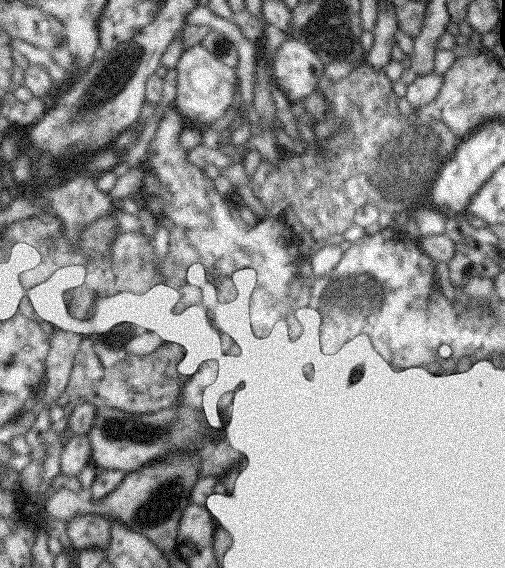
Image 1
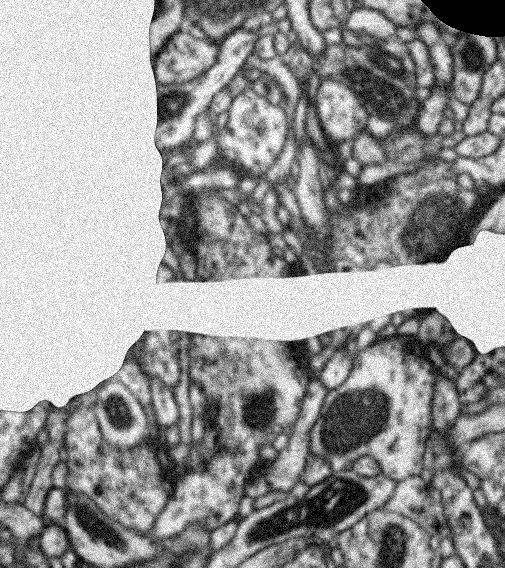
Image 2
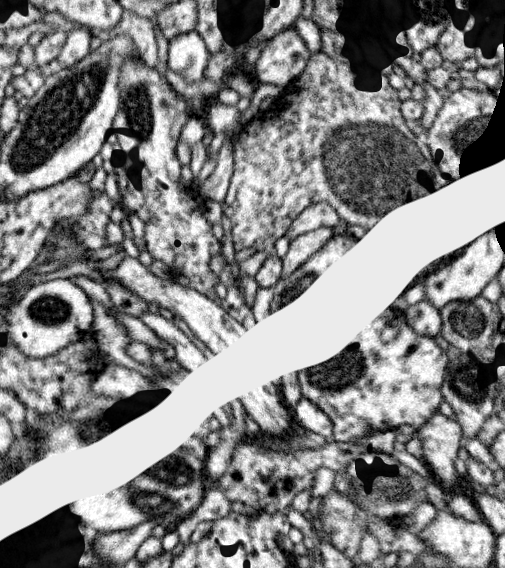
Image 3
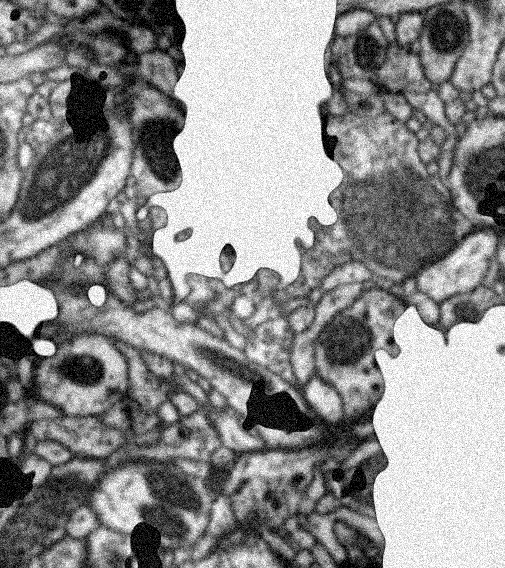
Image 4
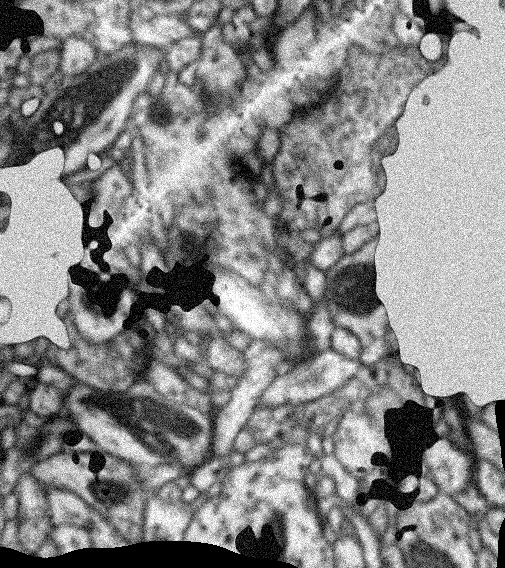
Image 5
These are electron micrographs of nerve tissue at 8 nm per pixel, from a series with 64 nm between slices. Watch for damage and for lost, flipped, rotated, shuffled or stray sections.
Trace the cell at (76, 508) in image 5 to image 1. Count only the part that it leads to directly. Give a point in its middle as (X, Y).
(85, 532)

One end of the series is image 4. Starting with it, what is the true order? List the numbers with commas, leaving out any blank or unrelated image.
4, 3, 5, 1, 2

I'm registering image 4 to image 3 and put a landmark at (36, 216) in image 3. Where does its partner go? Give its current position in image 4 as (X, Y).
(51, 270)

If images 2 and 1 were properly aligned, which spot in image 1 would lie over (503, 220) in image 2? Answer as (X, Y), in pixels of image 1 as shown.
(473, 154)

